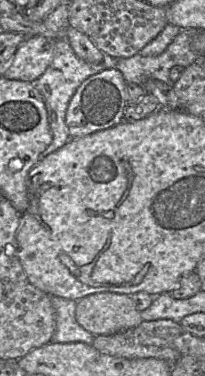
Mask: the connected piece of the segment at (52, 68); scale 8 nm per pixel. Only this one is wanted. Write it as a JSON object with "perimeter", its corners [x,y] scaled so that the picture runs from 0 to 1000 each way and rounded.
{"perimeter":[[[322,104],[273,106],[263,112],[263,128],[263,152],[254,165],[229,178],[220,191],[166,215],[166,231],[176,231],[176,237],[215,261],[234,324],[259,364],[249,383],[200,407],[195,426],[312,388],[346,367],[317,324],[317,311],[332,277],[380,231],[429,205],[507,184],[556,181],[556,160],[580,157],[512,149],[502,162],[473,170],[415,165],[366,144]]]}

